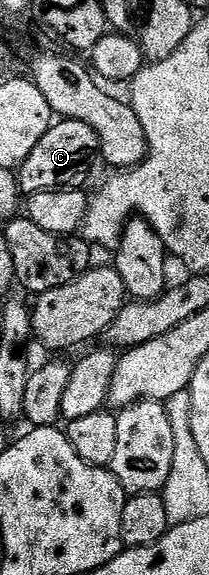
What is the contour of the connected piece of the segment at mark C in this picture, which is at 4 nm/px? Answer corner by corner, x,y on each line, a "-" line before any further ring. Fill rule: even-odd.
69,119
59,120
51,124
44,139
40,139
36,147
32,147
32,155
28,155
28,159
24,159
24,163
18,166
16,170
18,185
26,195
53,189
76,189
85,186
90,160
93,157
97,158
99,153
98,136
96,131
92,131
92,127
88,127
88,123

